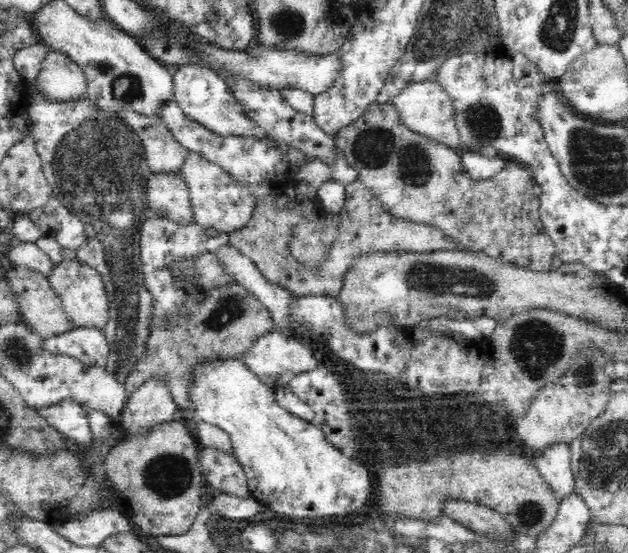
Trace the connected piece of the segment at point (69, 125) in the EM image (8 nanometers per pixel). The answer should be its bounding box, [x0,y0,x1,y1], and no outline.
[26,94,155,383]

